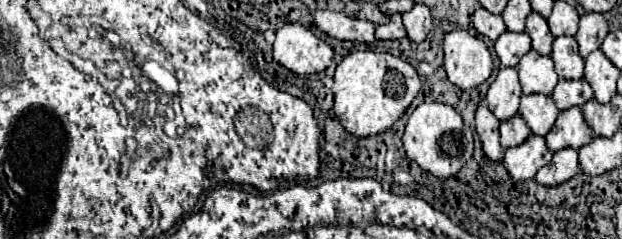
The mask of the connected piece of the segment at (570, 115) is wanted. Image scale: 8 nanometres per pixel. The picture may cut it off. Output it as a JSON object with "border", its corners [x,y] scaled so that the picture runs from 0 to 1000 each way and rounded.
{"border":[[[918,448],[912,464],[902,464],[892,523],[876,565],[876,598],[886,640],[895,640],[912,615],[934,623],[950,582],[953,582],[953,548],[944,523],[931,448]]]}

